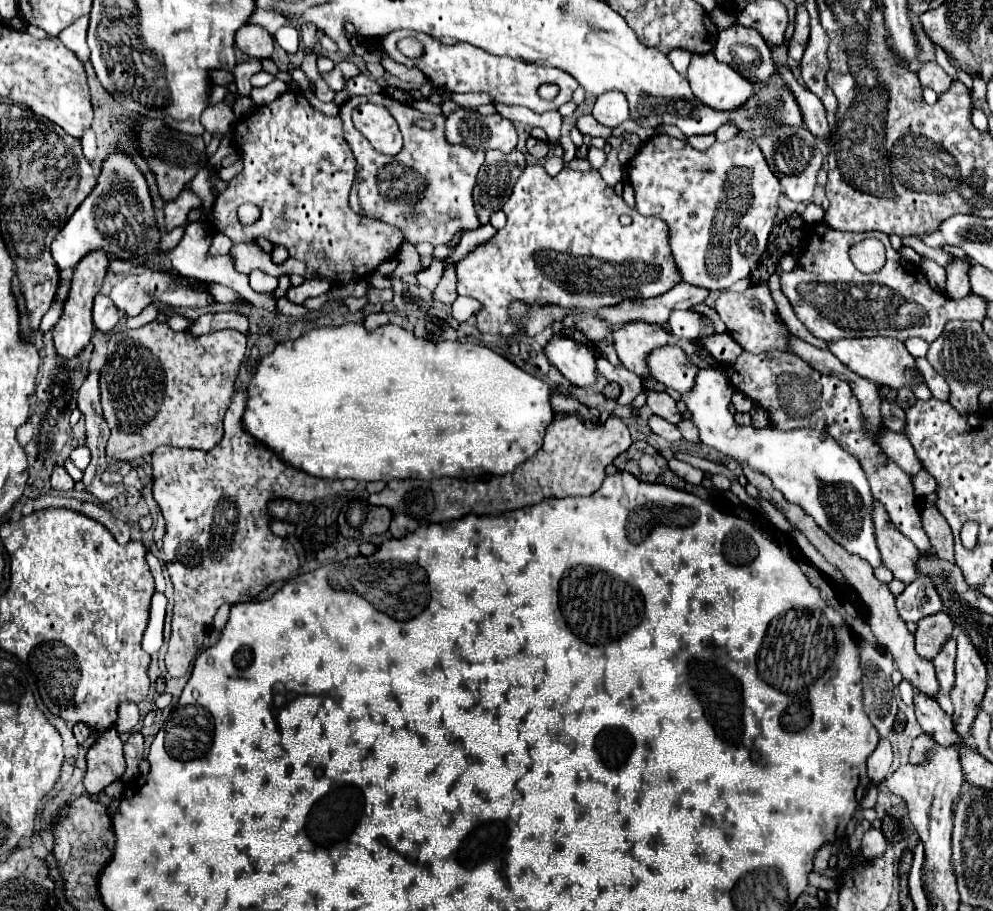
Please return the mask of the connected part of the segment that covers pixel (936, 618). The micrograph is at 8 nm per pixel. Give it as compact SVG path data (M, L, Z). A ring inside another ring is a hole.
M944 611L918 621L918 629L914 633L918 655L934 659L942 649L942 645L952 637L952 631L954 631L954 621L950 621L950 615Z

